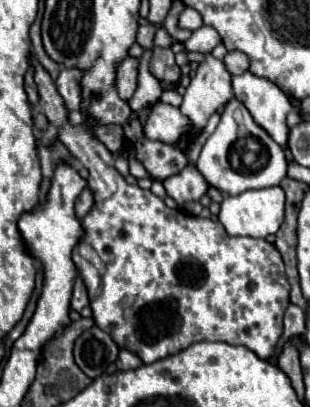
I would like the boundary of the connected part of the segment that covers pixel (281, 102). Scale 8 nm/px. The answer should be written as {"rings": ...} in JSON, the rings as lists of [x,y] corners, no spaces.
{"rings":[[[251,72],[233,76],[233,94],[247,106],[251,116],[255,116],[255,122],[261,128],[267,128],[271,138],[285,148],[289,134],[285,118],[293,108],[287,94],[271,80],[259,78]]]}

